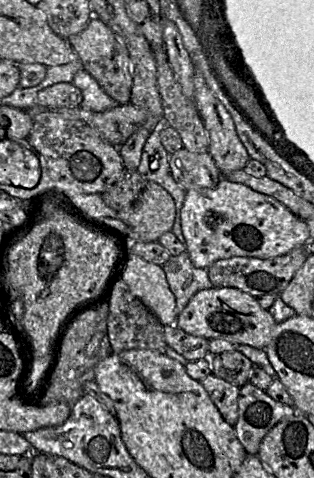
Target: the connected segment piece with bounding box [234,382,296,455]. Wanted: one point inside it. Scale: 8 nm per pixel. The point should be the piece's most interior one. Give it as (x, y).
(258, 413)

